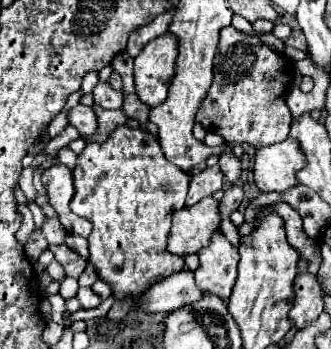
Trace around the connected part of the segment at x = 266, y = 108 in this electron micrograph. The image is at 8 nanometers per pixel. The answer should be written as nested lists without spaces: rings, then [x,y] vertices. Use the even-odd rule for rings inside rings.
[[[232,26],[222,28],[218,52],[214,58],[214,80],[206,94],[206,100],[202,100],[196,112],[196,122],[200,122],[206,130],[220,134],[226,142],[232,144],[246,142],[254,148],[262,148],[262,146],[282,142],[288,138],[290,122],[292,122],[292,114],[286,106],[288,88],[290,88],[290,66],[284,60],[284,56],[276,54],[272,48],[262,44],[258,36],[242,34]]]

